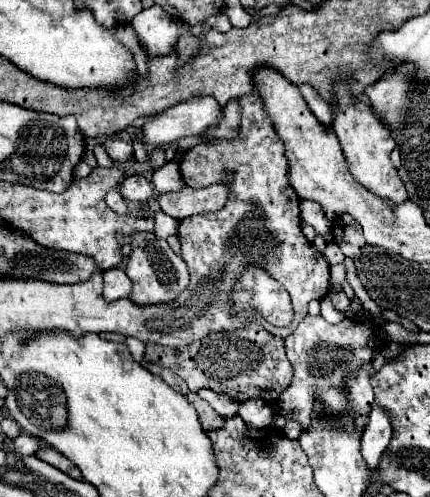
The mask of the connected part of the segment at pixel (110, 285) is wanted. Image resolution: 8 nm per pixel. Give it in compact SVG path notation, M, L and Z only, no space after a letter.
M119 267L115 269L107 269L103 271L103 297L107 301L115 301L115 299L123 299L131 293L131 279L127 277L127 273Z

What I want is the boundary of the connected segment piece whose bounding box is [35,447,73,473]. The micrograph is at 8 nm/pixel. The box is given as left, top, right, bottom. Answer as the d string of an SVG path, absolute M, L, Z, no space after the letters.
M43 447L43 449L39 449L39 451L35 453L35 457L43 459L45 463L49 463L49 465L57 467L57 469L59 469L59 471L63 471L63 473L69 473L69 469L73 467L73 463L71 463L65 455L57 453L57 451L55 451L55 449L51 449L51 447Z

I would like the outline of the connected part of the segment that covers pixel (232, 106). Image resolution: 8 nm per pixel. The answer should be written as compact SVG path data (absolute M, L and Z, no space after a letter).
M231 101L223 109L221 121L217 125L207 127L203 137L225 137L225 139L231 139L231 137L237 135L237 129L239 129L239 103Z

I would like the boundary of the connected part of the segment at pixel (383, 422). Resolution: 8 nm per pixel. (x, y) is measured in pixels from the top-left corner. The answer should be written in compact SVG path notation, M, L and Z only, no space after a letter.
M373 405L369 413L369 423L361 437L361 453L371 471L377 469L379 459L389 445L391 433L391 413L387 413L387 409L383 409L381 405Z

